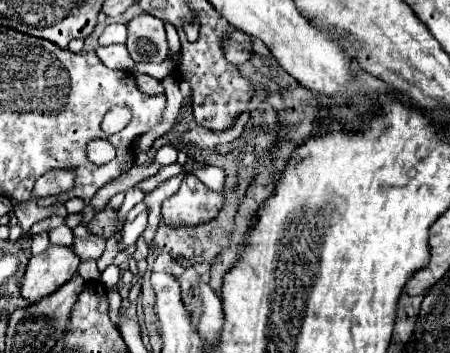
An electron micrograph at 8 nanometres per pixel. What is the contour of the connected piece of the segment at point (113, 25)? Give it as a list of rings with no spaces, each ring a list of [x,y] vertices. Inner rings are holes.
[[[110,21],[102,35],[100,35],[100,45],[114,45],[114,43],[126,43],[126,25],[118,21]]]

